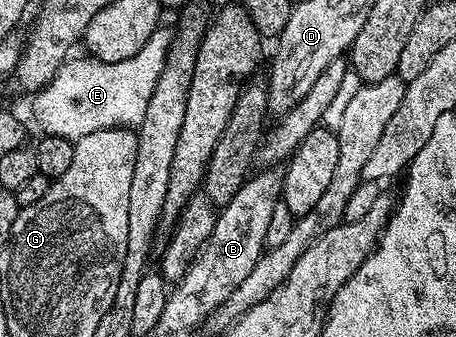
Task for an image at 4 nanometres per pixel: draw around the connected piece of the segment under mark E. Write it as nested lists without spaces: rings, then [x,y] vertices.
[[[166,28],[152,32],[148,44],[128,60],[101,62],[98,58],[81,56],[63,62],[53,80],[33,95],[34,118],[41,133],[64,136],[75,143],[84,136],[92,136],[92,132],[113,126],[136,128],[144,120],[144,108],[152,100],[156,80],[160,80],[171,37],[171,31]]]

